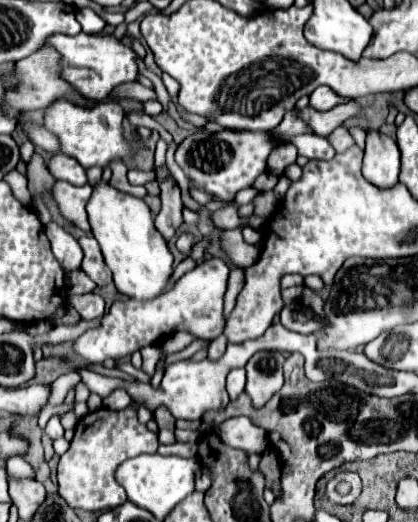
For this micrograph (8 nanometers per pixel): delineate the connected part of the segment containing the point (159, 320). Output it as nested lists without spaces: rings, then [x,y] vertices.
[[[210,258],[208,262],[186,272],[170,292],[160,296],[160,300],[140,302],[128,298],[114,302],[112,312],[102,316],[100,326],[86,330],[78,340],[74,340],[74,352],[92,364],[104,364],[106,358],[122,360],[136,350],[180,330],[192,332],[202,340],[214,340],[224,330],[224,292],[228,286],[228,274],[230,268],[226,258]]]

